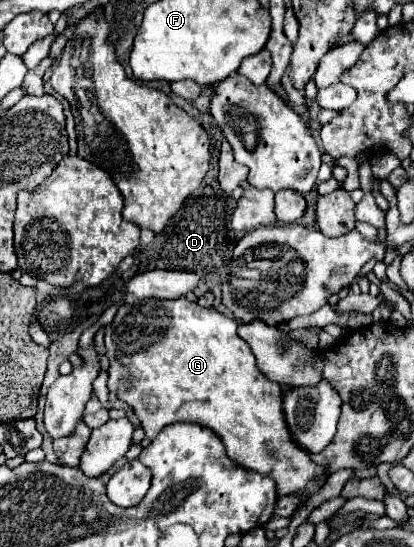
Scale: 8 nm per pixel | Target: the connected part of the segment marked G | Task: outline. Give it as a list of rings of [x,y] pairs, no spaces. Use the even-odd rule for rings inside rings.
[[[186,297],[174,301],[146,299],[134,305],[126,303],[118,309],[114,321],[108,325],[104,343],[110,359],[108,391],[116,393],[120,401],[134,409],[148,439],[154,439],[162,427],[176,421],[204,425],[220,437],[234,463],[274,479],[280,497],[298,493],[298,509],[302,509],[326,483],[328,467],[314,463],[312,455],[306,455],[306,449],[294,443],[282,413],[282,389],[256,367],[250,345],[238,335],[236,319],[218,313],[214,307],[200,307]]]

